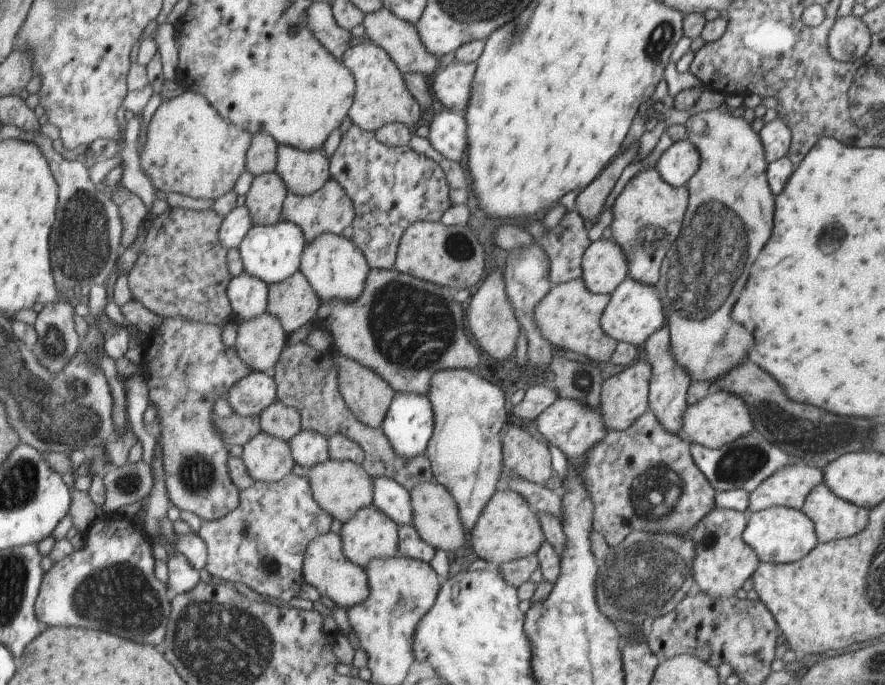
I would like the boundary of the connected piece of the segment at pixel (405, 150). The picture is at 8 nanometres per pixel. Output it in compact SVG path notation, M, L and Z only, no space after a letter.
M351 125L341 136L340 144L330 158L330 171L332 178L337 179L353 199L355 218L351 224L351 239L363 252L370 269L393 268L396 248L405 230L417 221L439 221L441 214L447 212L451 205L447 178L436 162L425 155L417 154L408 145L385 146L375 134L364 131L357 125Z

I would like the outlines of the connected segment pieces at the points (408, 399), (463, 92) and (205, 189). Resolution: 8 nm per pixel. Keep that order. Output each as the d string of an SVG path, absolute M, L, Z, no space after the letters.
M396 391L379 427L398 457L411 458L425 452L433 425L432 403L427 396Z
M453 59L429 81L429 88L445 108L463 114L470 102L475 70L476 63L462 63Z
M185 91L178 97L163 100L149 123L147 139L141 153L141 168L154 186L167 192L179 192L193 198L217 199L231 192L239 176L248 170L248 150L254 134L224 119L209 99L195 91Z

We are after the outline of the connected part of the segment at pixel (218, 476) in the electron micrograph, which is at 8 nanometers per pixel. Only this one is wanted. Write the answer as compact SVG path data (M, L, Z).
M169 317L153 332L144 345L143 372L148 379L150 404L156 407L160 423L158 444L162 448L165 484L170 500L180 510L193 512L201 520L216 521L232 513L240 505L240 488L233 482L229 461L229 446L215 428L213 406L215 400L225 396L254 370L238 354L235 347L224 341L223 326L190 321L185 317Z

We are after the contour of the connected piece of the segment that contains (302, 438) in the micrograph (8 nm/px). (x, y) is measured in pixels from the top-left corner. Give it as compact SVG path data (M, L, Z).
M301 429L291 440L293 458L297 464L310 468L321 464L330 458L329 435L314 431L313 429Z

